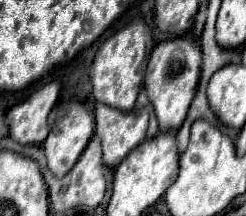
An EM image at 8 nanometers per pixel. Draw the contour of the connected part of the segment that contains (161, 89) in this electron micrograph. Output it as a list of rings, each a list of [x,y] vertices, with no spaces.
[[[189,37],[167,39],[153,49],[151,59],[147,63],[143,85],[145,85],[145,91],[147,91],[151,105],[155,109],[159,129],[163,133],[177,131],[183,125],[187,111],[189,111],[189,105],[193,101],[195,89],[197,89],[199,73],[201,73],[201,49]]]

